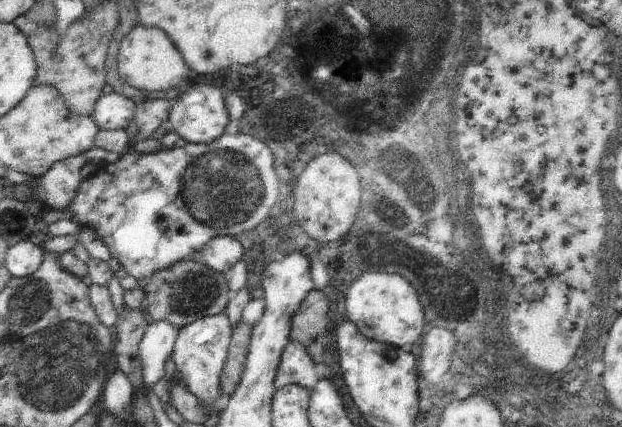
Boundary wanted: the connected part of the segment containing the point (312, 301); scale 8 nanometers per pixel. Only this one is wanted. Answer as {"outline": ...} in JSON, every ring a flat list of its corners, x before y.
{"outline":[[312,290,295,313,289,334,291,340,300,341,315,363,325,363,329,297,325,290]]}

